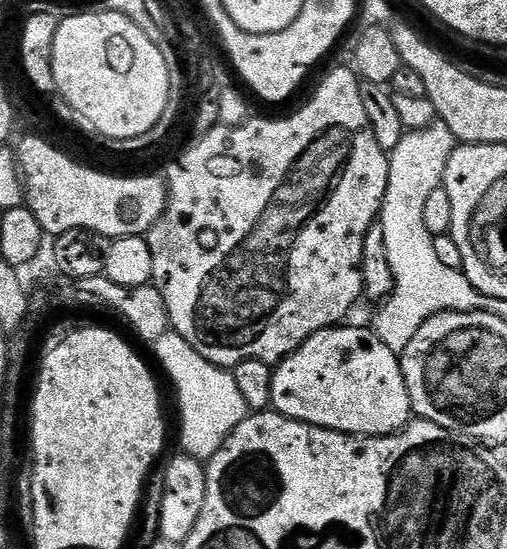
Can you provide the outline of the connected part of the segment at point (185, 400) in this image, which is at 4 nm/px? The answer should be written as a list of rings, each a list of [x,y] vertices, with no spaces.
[[[175,331],[162,335],[154,343],[156,357],[162,368],[168,372],[172,385],[176,388],[176,397],[180,400],[180,445],[185,454],[196,457],[201,463],[207,462],[226,443],[226,439],[249,416],[246,399],[238,391],[238,383],[234,383],[231,372],[212,365],[186,339],[182,339]]]

